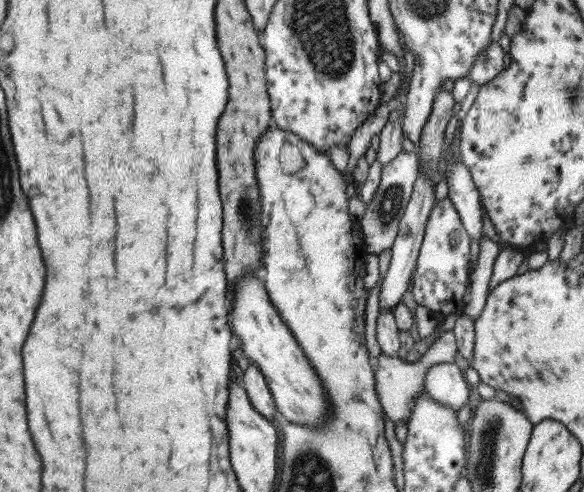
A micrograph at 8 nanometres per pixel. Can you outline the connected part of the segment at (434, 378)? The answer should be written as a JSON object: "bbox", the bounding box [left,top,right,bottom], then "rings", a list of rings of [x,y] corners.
{"bbox":[423,362,467,411],"rings":[[[457,362],[437,363],[425,370],[423,389],[430,399],[457,411],[467,404],[466,379]]]}

